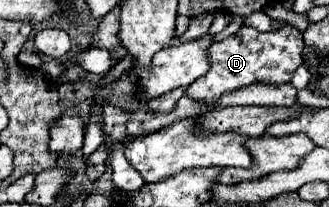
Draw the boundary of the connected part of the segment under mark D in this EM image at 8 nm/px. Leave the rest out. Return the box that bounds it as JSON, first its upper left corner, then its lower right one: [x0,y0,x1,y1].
[187,25,303,103]

